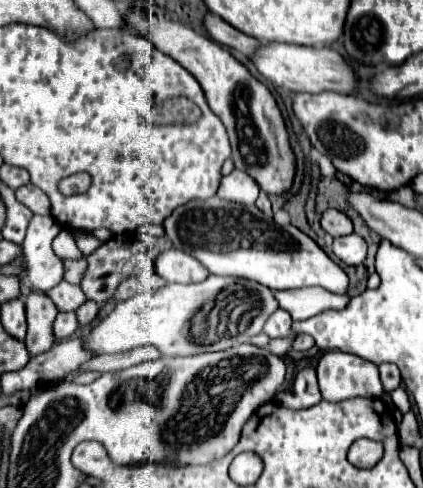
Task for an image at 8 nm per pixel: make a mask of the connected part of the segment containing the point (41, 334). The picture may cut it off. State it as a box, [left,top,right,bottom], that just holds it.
[25,292,57,358]

